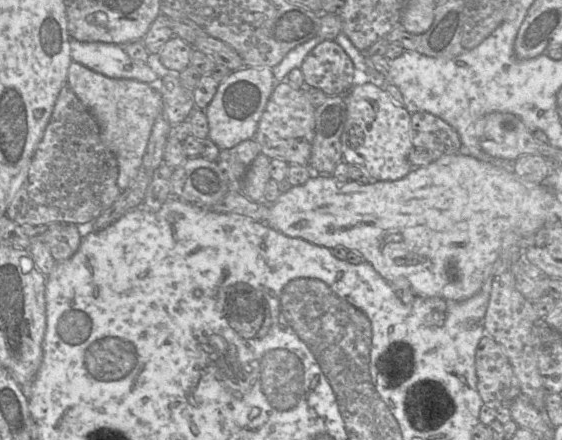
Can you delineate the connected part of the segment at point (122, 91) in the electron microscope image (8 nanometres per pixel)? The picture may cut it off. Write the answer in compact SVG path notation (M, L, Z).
M72 60L67 84L96 118L101 139L114 156L118 167L117 186L123 191L136 178L143 162L154 122L163 113L163 100L155 85L132 79L113 79Z

